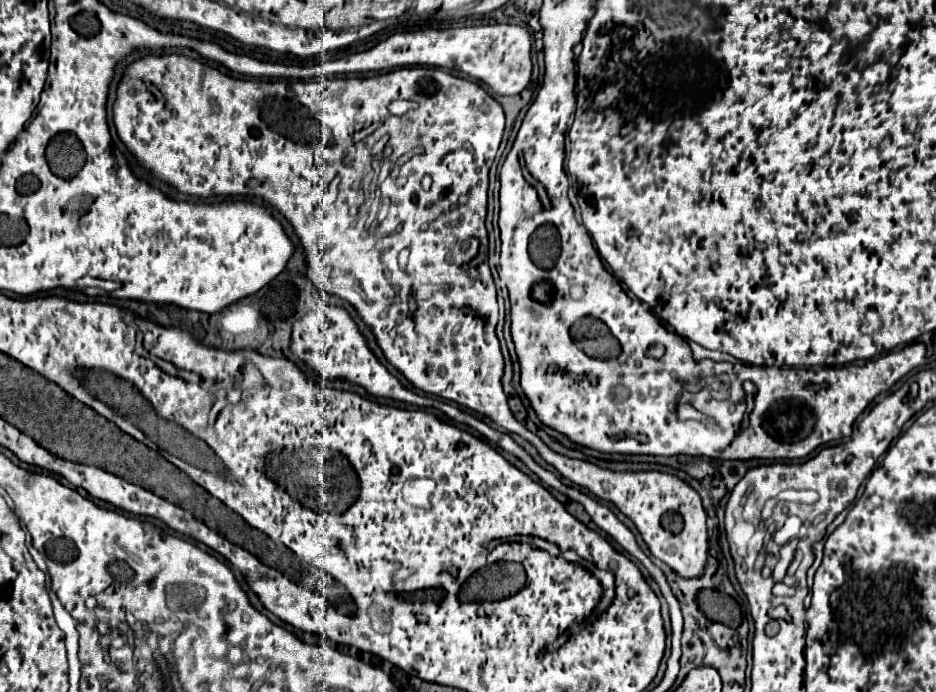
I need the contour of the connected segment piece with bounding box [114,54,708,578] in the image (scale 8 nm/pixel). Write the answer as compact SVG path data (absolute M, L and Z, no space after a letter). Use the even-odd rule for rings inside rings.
M148 54L148 56L144 56L144 58L138 58L138 60L134 60L128 68L126 68L126 78L128 80L124 80L124 82L120 82L118 84L118 90L116 90L116 102L114 102L114 124L116 124L116 134L118 134L118 138L126 144L126 148L132 152L132 156L138 160L138 164L142 166L142 168L146 168L154 178L158 178L158 180L162 180L162 182L166 182L166 184L170 184L170 186L174 186L178 192L182 192L182 194L186 194L186 196L198 196L198 198L210 198L212 194L216 194L216 196L252 196L261 199L265 204L269 204L276 208L276 210L280 210L280 214L292 224L292 228L294 228L294 234L298 236L298 240L300 240L300 246L302 246L302 252L304 252L304 262L306 262L306 278L320 290L320 294L324 294L324 296L330 296L330 294L336 294L336 296L340 296L342 300L346 300L346 302L350 302L354 308L356 308L356 312L360 314L360 318L362 318L362 322L374 332L374 336L376 336L376 342L378 342L378 346L382 348L382 352L384 352L384 358L398 370L398 372L402 372L404 374L404 378L414 386L414 388L418 388L418 390L422 390L422 392L426 392L426 394L434 394L434 396L442 396L442 398L446 398L446 400L452 400L452 402L456 402L456 404L460 404L460 406L464 406L464 408L470 408L470 410L474 410L474 412L478 412L478 414L482 414L482 416L486 416L486 418L490 418L494 424L498 424L500 428L504 428L506 432L512 432L512 434L518 434L518 436L522 436L524 440L528 440L536 450L538 450L538 454L550 464L550 466L554 466L558 472L560 472L560 476L564 476L566 480L570 480L570 482L574 482L574 484L578 484L578 486L582 486L582 488L586 488L586 490L590 490L596 498L600 498L600 500L606 500L606 502L612 502L622 514L626 514L634 524L636 524L636 528L638 528L638 532L640 532L640 536L642 536L642 540L646 542L646 546L648 546L648 550L650 550L650 554L652 556L656 556L656 558L660 558L664 564L668 564L678 576L682 576L682 578L702 578L704 576L704 570L706 570L706 566L708 566L708 530L706 530L706 512L704 512L704 508L702 508L702 500L700 500L700 496L698 496L698 492L694 490L694 488L690 488L684 480L680 480L680 478L676 478L676 476L670 476L670 474L664 474L664 472L612 472L612 470L606 470L606 468L598 468L598 466L594 466L594 464L588 464L588 462L584 462L584 460L572 460L572 458L566 458L566 456L560 456L560 454L556 454L556 452L552 452L538 436L534 436L530 430L526 430L516 418L514 418L514 414L510 412L510 408L508 408L508 400L506 400L506 396L504 396L504 392L502 392L502 374L504 374L504 360L502 360L502 352L500 352L500 344L498 344L498 338L496 338L496 322L498 322L498 304L496 304L496 288L494 284L494 280L492 280L492 274L490 274L490 268L488 268L488 232L486 232L486 226L484 226L484 220L486 220L486 208L488 208L488 170L490 170L490 166L492 166L492 162L494 162L494 156L496 156L496 152L498 152L498 146L500 146L500 140L502 140L502 134L504 134L504 110L502 110L502 106L482 88L482 86L478 86L476 82L472 82L472 80L462 78L459 76L455 76L451 71L448 71L443 68L432 68L426 66L413 66L413 67L402 67L396 68L394 71L378 74L378 76L372 76L372 78L335 78L333 76L326 76L328 78L316 78L316 80L308 80L308 82L302 82L302 80L290 80L290 82L268 82L268 80L234 80L230 74L224 74L224 72L220 72L218 68L214 68L214 66L208 66L208 64L204 64L204 62L200 62L200 60L194 60L194 58L188 58L188 56L180 56L180 54L164 54L164 56L154 56L154 54ZM396 98L402 98L402 100L410 100L410 102L416 102L418 104L418 108L416 110L408 110L406 114L402 114L402 116L390 116L388 114L388 104L392 102L392 100L396 100ZM374 122L378 122L380 124L380 128L378 128L378 132L376 134L372 134L370 138L366 138L366 140L362 140L362 142L358 142L358 144L350 144L352 142L352 134L356 132L356 130L362 130L362 128L366 128L366 126L370 126L370 124L374 124ZM382 136L390 136L390 140L388 140L388 144L392 146L392 154L388 156L388 158L384 158L382 156L382 152L378 154L378 156L372 156L372 146L378 142L378 138L382 138ZM464 144L470 144L472 146L472 152L468 152L468 150L464 150ZM344 148L352 148L352 154L348 154L346 158L342 156L344 154ZM374 160L378 162L380 160L380 164L384 164L384 160L388 160L390 164L392 164L392 170L390 170L390 174L388 174L388 178L382 182L382 186L380 186L380 190L382 190L382 204L378 206L378 212L376 214L368 214L368 212L372 212L372 204L370 204L370 200L372 198L376 198L376 188L378 188L378 184L376 184L376 178L378 178L378 170L374 170ZM334 176L342 176L342 188L340 188L340 196L338 196L338 200L330 206L330 208L320 208L320 198L324 196L324 192L328 190L328 186L330 186L330 180L334 180ZM422 176L430 176L432 178L432 188L426 192L422 186L420 186L420 182L422 182ZM464 192L468 192L468 196L470 196L470 200L468 200L468 204L466 206L456 206L456 200L458 200L458 196L460 194L464 194ZM364 198L370 198L368 202L366 202L366 214L362 214L362 204L364 204ZM402 250L408 250L410 254L408 254L408 260L406 260L406 264L400 264L400 252ZM666 510L676 510L676 512L680 512L682 514L682 518L684 518L684 530L680 532L680 534L676 534L676 536L672 536L670 532L666 532L662 526L660 526L660 518L662 518L662 514L666 512Z

